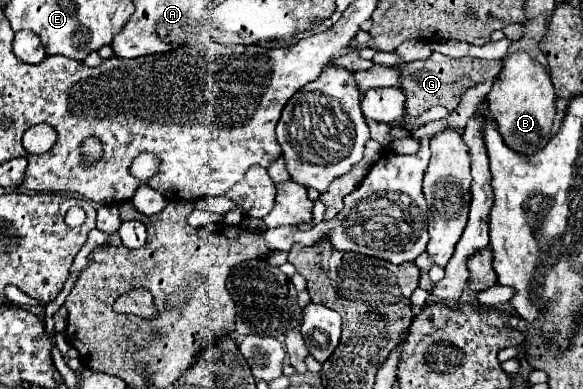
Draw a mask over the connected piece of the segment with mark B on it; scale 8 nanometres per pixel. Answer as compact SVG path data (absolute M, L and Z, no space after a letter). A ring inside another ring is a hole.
M516 52L506 58L504 68L492 86L492 92L486 98L490 104L490 116L496 122L506 146L518 154L532 156L548 144L556 116L556 92L548 70L540 66L530 54Z

